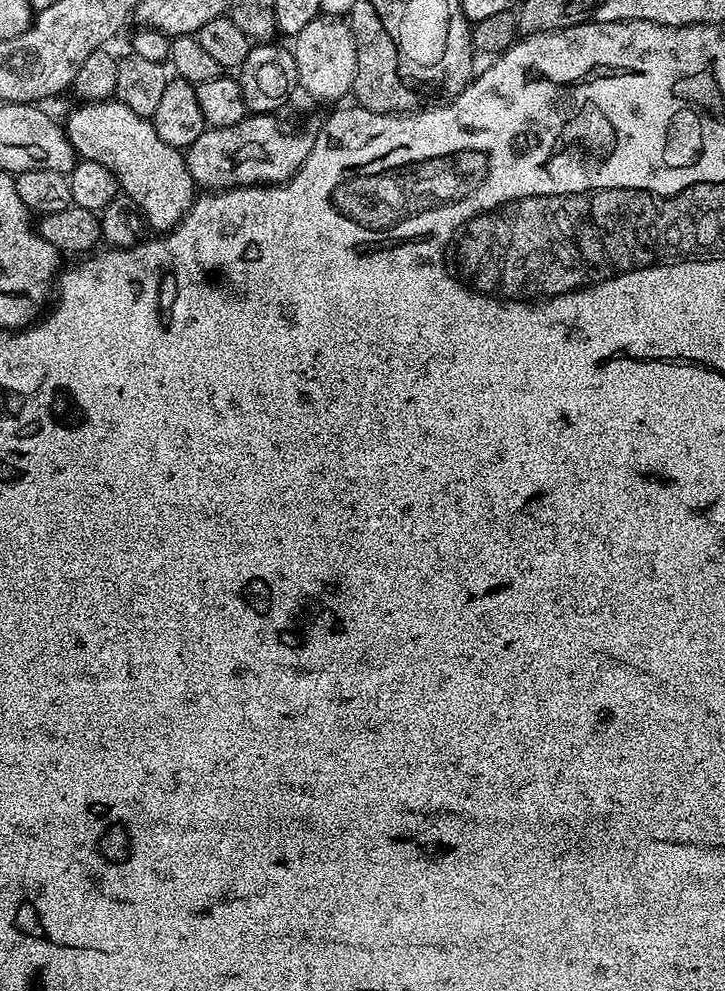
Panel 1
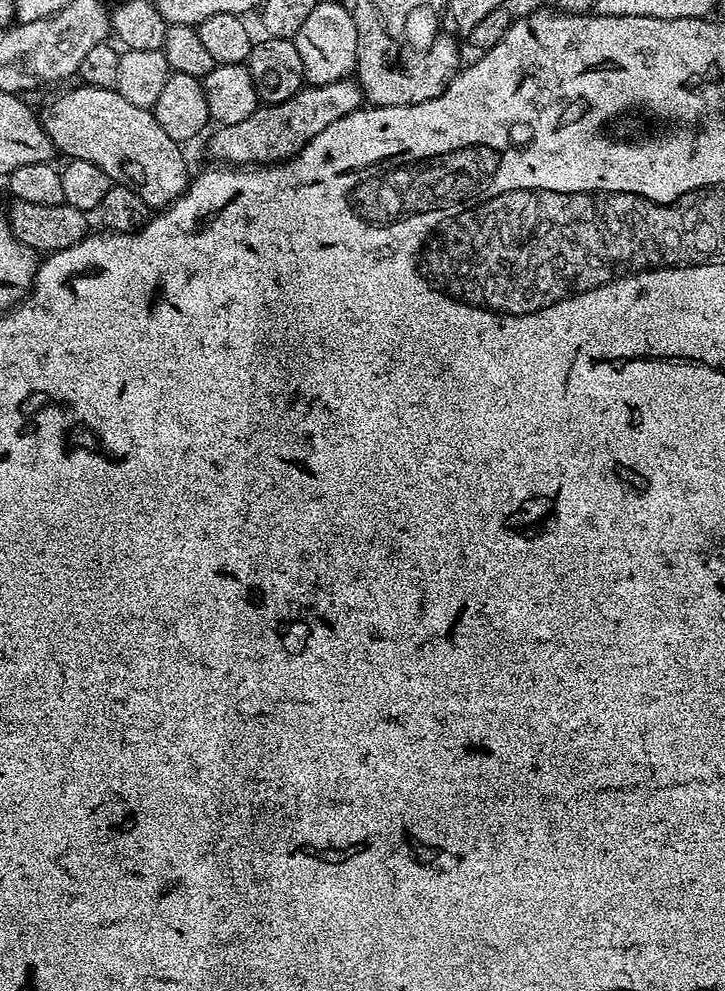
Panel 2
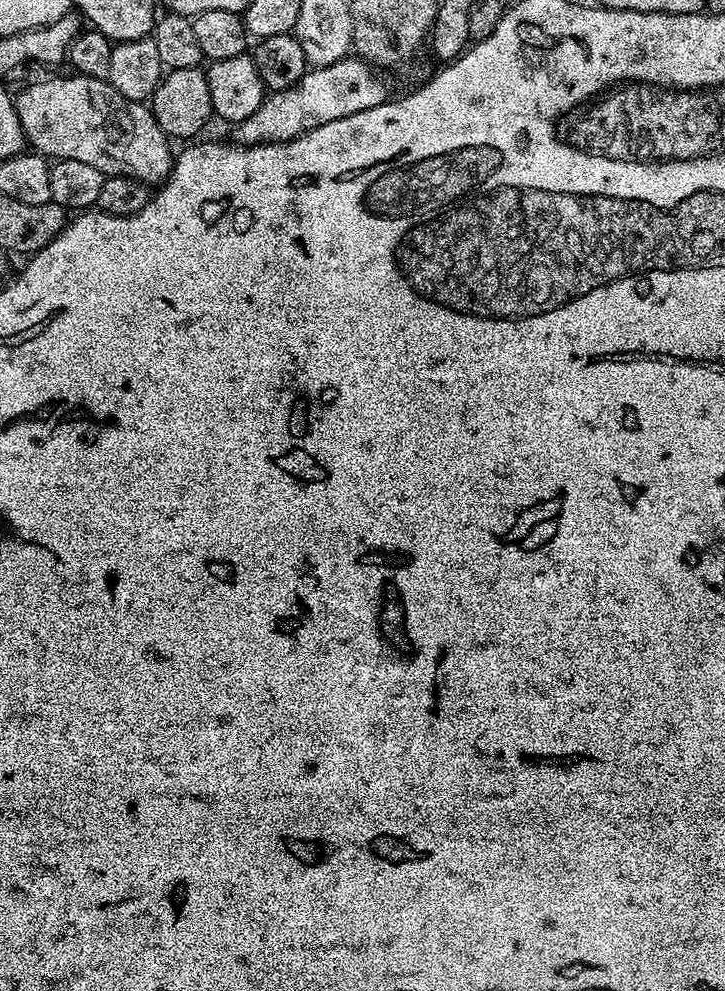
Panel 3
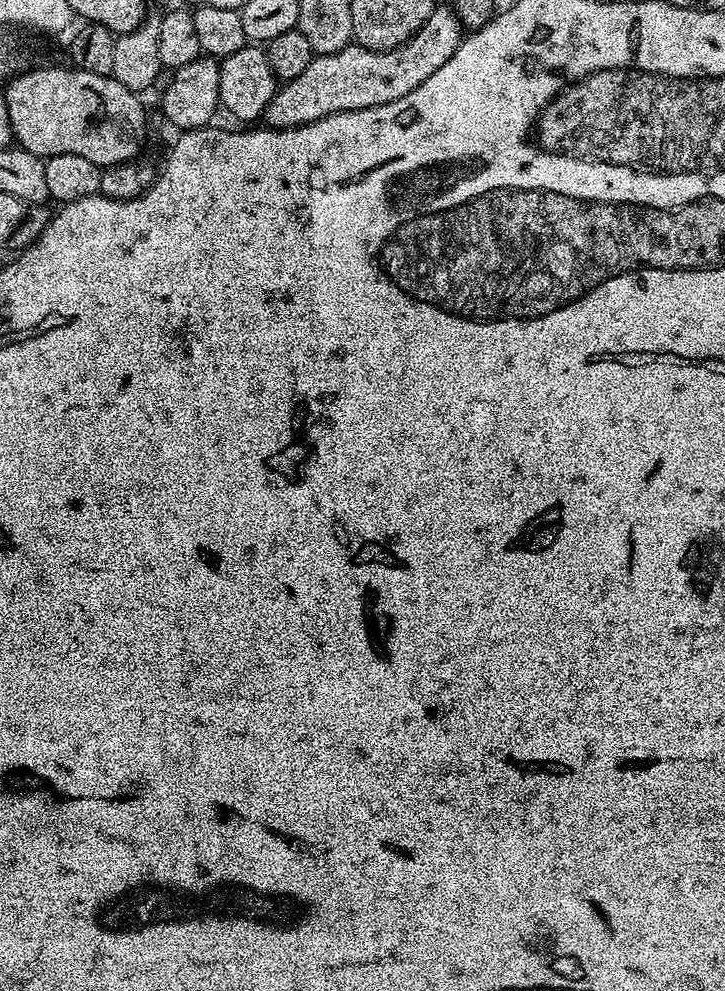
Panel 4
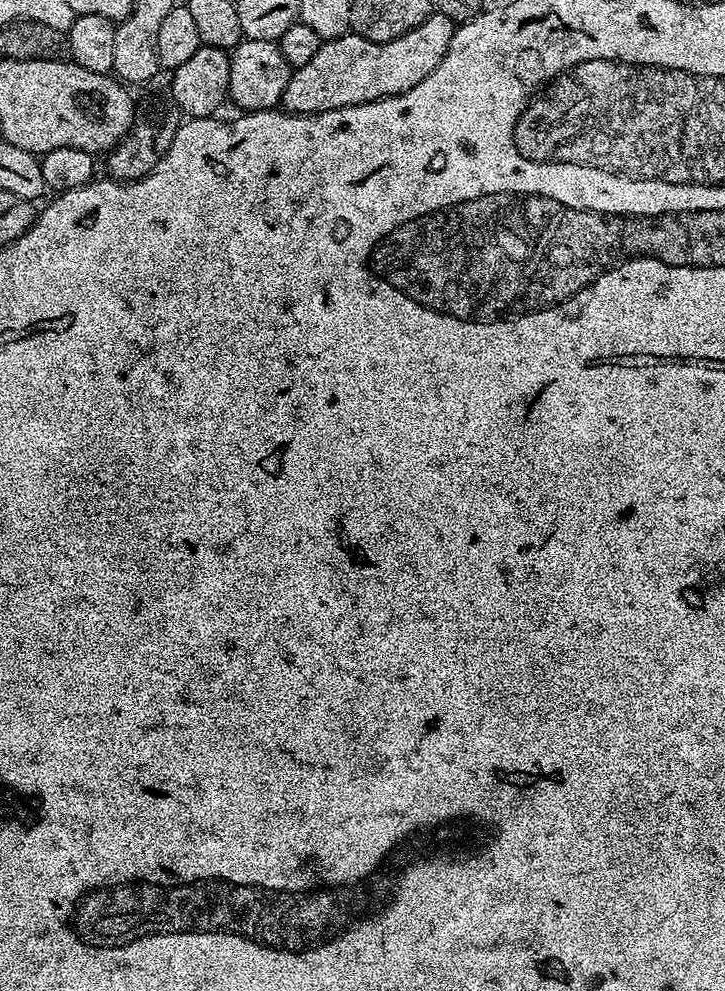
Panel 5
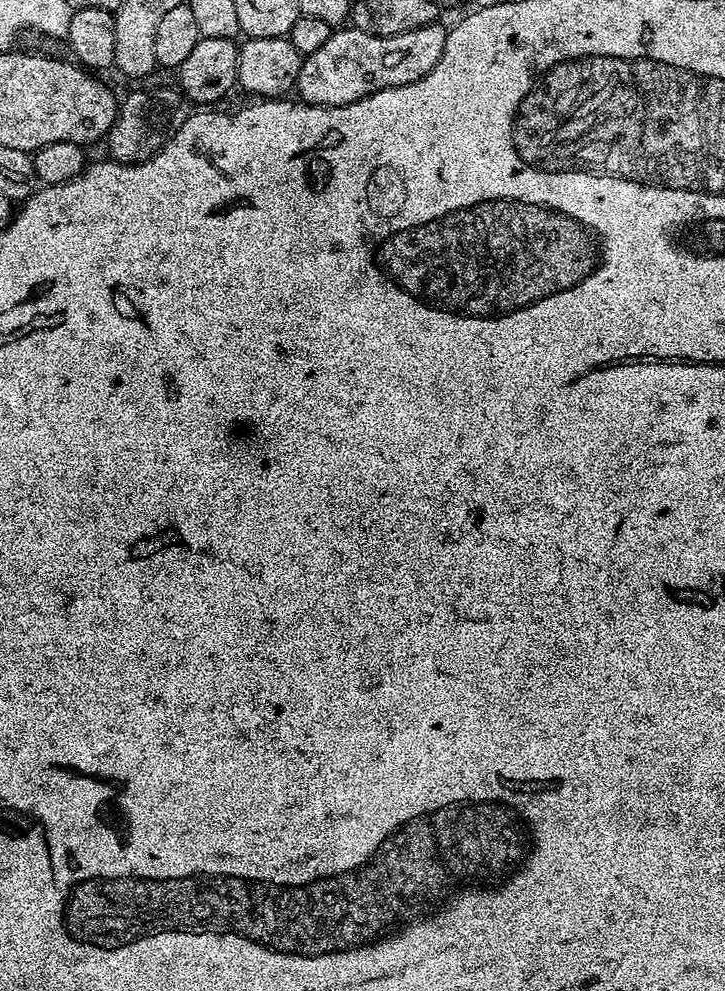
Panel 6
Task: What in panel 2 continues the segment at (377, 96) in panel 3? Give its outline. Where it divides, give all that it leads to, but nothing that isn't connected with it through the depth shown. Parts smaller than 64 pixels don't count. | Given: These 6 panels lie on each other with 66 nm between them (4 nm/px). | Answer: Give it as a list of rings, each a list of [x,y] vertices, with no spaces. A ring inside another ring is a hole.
[[[345,78],[329,84],[305,86],[281,104],[257,106],[254,114],[234,126],[219,125],[208,140],[208,152],[213,161],[224,166],[271,166],[291,160],[326,126],[346,118],[365,103],[363,92],[355,79]]]

